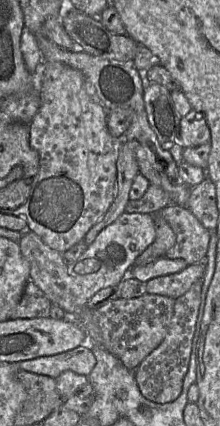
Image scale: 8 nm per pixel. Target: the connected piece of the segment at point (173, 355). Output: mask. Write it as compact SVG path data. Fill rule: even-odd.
M203 278L196 281L187 292L175 299L173 315L165 338L133 371L141 394L149 401L159 404L170 403L175 401L182 392L183 380L190 361L202 286Z

